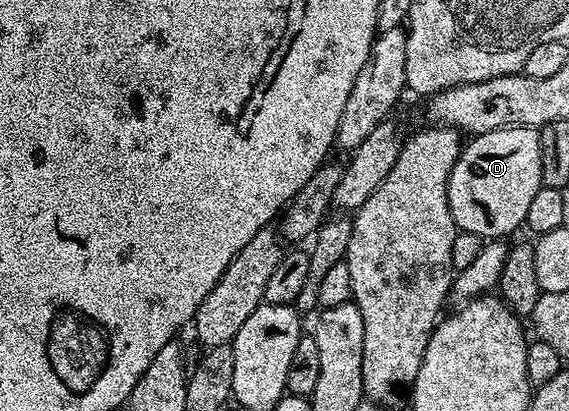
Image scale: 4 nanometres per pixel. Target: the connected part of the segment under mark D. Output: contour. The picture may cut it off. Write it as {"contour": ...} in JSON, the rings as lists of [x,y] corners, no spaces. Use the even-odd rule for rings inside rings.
{"contour":[[[500,127],[482,135],[474,135],[462,146],[461,156],[455,161],[447,181],[447,205],[458,231],[475,233],[485,241],[497,241],[502,237],[509,237],[505,235],[524,224],[527,208],[540,187],[538,132],[531,127]]]}

